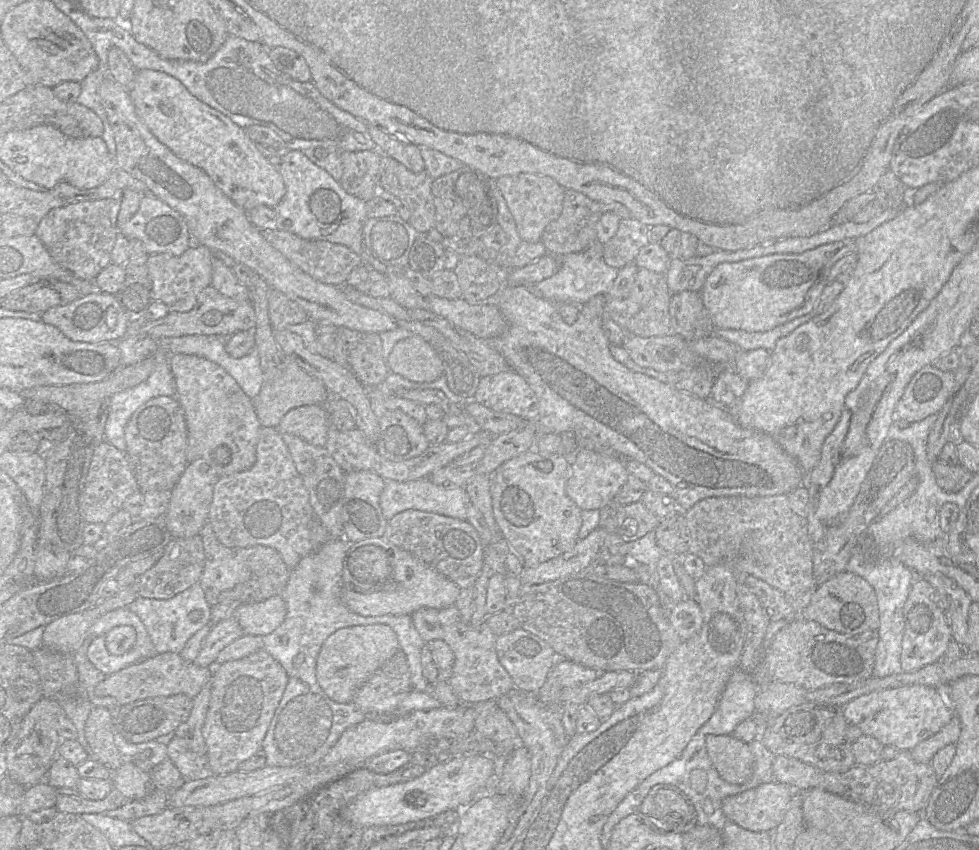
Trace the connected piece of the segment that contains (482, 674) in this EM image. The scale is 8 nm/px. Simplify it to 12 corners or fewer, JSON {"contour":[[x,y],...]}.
{"contour":[[455,605],[410,616],[426,643],[443,640],[447,682],[463,704],[517,690],[486,622],[464,623]]}

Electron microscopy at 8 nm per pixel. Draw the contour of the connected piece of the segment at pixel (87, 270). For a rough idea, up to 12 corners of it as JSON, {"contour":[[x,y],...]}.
{"contour":[[107,200],[55,208],[35,232],[84,280],[111,263]]}

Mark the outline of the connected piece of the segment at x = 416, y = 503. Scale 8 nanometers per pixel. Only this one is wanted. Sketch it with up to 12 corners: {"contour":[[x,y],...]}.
{"contour":[[428,477],[385,480],[380,506],[388,521],[408,509],[466,520],[464,487]]}

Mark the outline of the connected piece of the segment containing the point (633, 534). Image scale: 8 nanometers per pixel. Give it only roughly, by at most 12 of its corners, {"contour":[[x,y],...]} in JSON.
{"contour":[[641,501],[616,507],[624,542],[643,537],[660,520]]}

